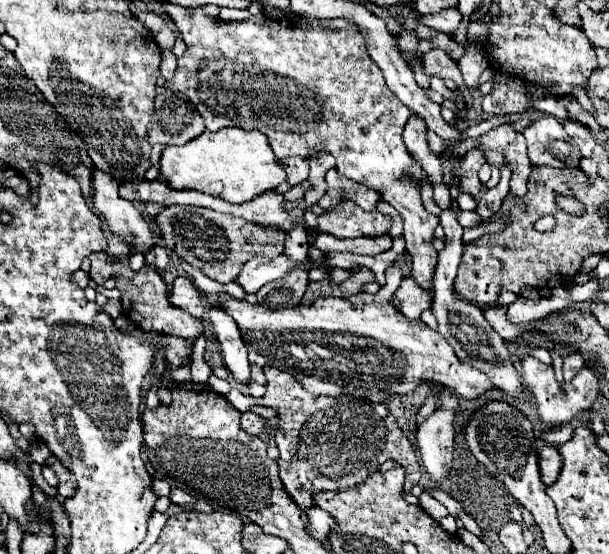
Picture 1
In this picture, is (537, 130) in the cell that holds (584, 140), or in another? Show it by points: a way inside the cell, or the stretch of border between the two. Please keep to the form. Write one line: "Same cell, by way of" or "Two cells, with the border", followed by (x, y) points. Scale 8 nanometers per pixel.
Two cells, with the border (563, 122), (565, 132), (567, 132), (567, 134), (573, 139), (573, 142), (577, 144), (577, 146), (579, 147), (580, 157), (582, 159)

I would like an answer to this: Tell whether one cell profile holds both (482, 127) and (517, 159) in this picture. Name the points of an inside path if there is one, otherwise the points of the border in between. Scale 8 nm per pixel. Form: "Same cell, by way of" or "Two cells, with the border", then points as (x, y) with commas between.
Two cells, with the border (479, 137), (489, 132), (489, 130), (492, 130), (493, 128), (503, 125), (507, 122)

